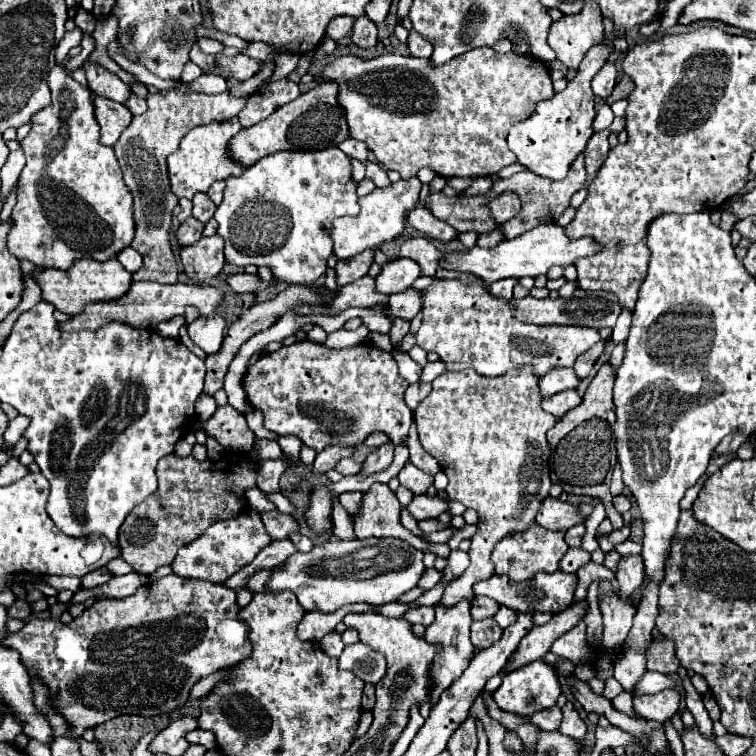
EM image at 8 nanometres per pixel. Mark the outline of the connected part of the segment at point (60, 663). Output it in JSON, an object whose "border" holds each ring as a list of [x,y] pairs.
{"border":[[[167,575],[159,581],[151,581],[145,587],[137,589],[137,593],[123,597],[123,599],[105,599],[105,601],[95,601],[89,609],[85,609],[79,617],[75,617],[71,623],[61,623],[55,619],[31,619],[29,623],[25,623],[25,627],[19,633],[9,633],[5,637],[5,645],[19,651],[21,661],[25,663],[29,673],[37,673],[45,685],[51,689],[53,693],[53,705],[57,707],[57,711],[71,723],[73,733],[81,735],[87,727],[95,727],[107,719],[115,719],[119,715],[143,715],[143,717],[151,717],[151,715],[159,715],[159,713],[167,713],[173,711],[181,705],[187,703],[187,695],[193,689],[193,685],[197,681],[201,681],[203,677],[219,671],[219,669],[227,669],[227,667],[235,667],[237,663],[241,663],[243,659],[247,659],[251,655],[251,643],[249,643],[249,627],[245,621],[239,619],[239,611],[241,607],[235,603],[235,591],[229,591],[217,583],[209,583],[209,581],[183,581],[177,575]]]}

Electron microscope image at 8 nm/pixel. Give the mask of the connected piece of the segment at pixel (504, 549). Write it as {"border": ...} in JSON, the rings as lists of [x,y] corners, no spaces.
{"border":[[[533,523],[527,531],[513,533],[503,537],[497,547],[491,553],[491,561],[495,565],[495,575],[507,575],[511,583],[523,583],[523,581],[533,581],[535,573],[545,571],[545,573],[555,573],[559,569],[559,561],[567,553],[569,545],[565,543],[565,533],[563,531],[547,531]]]}

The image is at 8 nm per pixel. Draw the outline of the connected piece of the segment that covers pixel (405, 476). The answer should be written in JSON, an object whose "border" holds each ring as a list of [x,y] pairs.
{"border":[[[407,461],[405,463],[405,467],[399,471],[399,481],[401,481],[401,485],[403,487],[407,487],[407,489],[411,489],[415,495],[421,495],[421,493],[425,493],[427,491],[427,487],[433,483],[433,477],[431,475],[427,475],[427,473],[423,473],[421,469],[417,469],[411,461]]]}

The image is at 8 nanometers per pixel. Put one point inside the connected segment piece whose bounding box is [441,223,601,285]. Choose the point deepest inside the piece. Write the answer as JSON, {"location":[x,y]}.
{"location":[533,253]}

